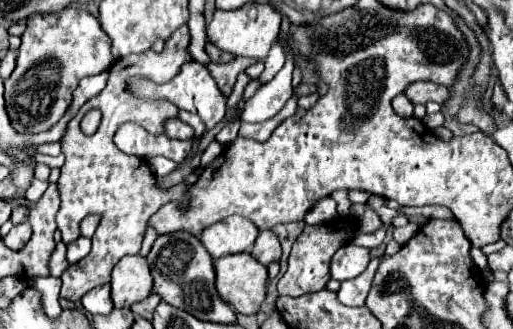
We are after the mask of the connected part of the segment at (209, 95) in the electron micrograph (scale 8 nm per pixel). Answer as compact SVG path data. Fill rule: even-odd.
M197 61L187 63L181 69L181 73L169 83L156 85L148 79L136 76L127 81L127 87L139 98L167 99L169 103L177 105L179 109L185 109L189 113L197 113L205 121L207 129L215 127L225 117L225 111L227 111L225 95L219 91L219 87L217 87L215 79L209 75L209 71L203 65L199 65Z

